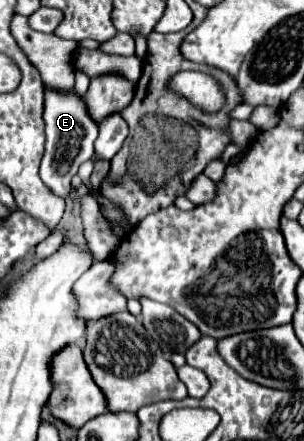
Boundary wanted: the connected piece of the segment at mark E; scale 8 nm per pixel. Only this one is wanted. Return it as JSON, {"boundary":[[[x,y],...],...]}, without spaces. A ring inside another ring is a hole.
{"boundary":[[[45,90],[45,156],[41,160],[39,176],[45,182],[45,186],[57,194],[59,198],[67,200],[73,192],[71,178],[77,174],[77,168],[81,162],[93,158],[93,142],[97,138],[97,124],[89,118],[87,108],[83,104],[83,98],[77,94],[61,94],[53,90]]]}

